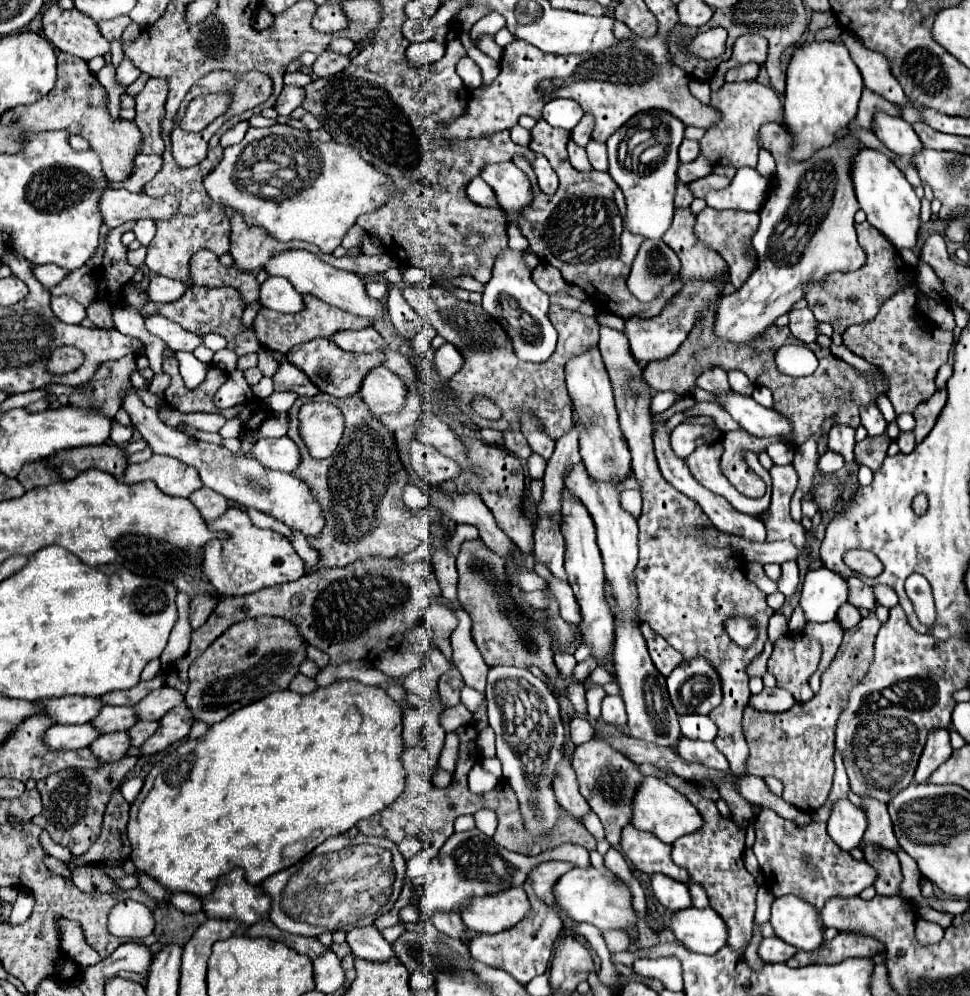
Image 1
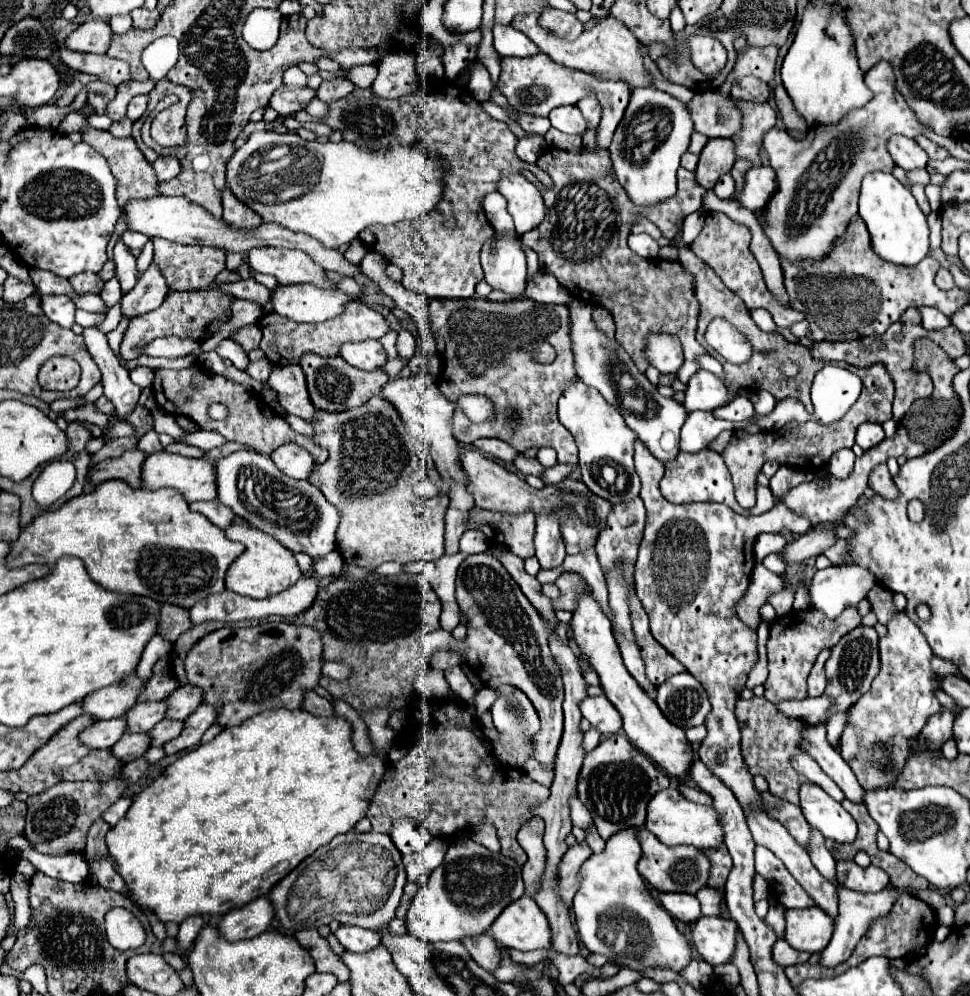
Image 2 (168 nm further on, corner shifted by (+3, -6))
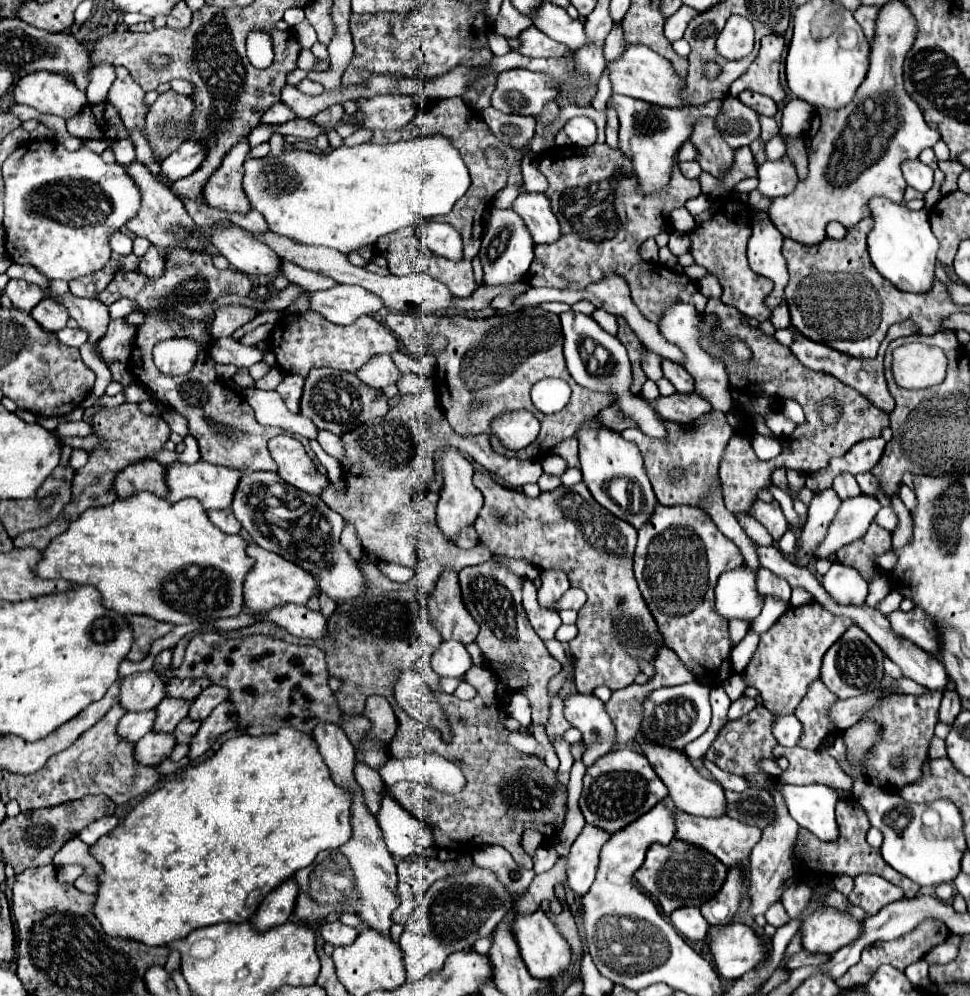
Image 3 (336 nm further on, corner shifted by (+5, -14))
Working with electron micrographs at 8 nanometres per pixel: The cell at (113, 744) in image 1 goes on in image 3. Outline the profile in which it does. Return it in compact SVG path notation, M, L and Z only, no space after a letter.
M148 732L138 742L134 742L134 758L144 766L154 766L170 756L174 748L174 734Z

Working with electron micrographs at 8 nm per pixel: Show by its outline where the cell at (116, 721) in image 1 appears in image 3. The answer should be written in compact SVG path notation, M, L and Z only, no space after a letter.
M164 698L158 708L154 708L156 712L156 720L154 720L154 728L156 732L172 732L174 726L188 714L190 708L190 700L178 700L178 698Z

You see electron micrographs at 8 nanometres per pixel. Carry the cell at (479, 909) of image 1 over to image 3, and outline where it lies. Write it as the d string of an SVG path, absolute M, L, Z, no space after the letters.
M536 910L534 914L514 914L510 918L510 930L518 942L522 960L528 966L528 972L532 976L542 978L542 980L550 980L550 978L566 972L566 968L570 964L570 954L572 954L570 946L542 910Z

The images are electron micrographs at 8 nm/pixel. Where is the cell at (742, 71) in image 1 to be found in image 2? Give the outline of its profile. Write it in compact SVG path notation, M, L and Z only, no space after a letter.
M748 76L748 78L740 78L738 82L734 82L732 92L730 92L730 96L736 98L736 100L758 102L758 104L768 102L768 100L770 100L770 94L772 94L770 86L764 84L764 82L758 80L758 78L752 78L752 76Z

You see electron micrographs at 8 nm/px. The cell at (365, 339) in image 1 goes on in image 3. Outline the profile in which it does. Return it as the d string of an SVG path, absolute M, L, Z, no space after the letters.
M378 354L372 356L358 372L356 376L366 382L370 388L382 390L388 384L396 384L396 380L400 378L400 370L396 368L396 364L392 362L392 358L388 354Z

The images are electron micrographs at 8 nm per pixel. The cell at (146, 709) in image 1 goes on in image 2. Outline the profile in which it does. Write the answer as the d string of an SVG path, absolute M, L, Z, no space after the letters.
M186 684L180 686L166 702L168 702L168 718L172 720L184 720L188 714L192 714L202 702L202 690L198 686Z

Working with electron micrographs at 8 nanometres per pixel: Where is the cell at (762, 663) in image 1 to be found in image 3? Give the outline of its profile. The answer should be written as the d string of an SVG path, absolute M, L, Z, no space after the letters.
M732 674L730 680L724 682L724 690L726 690L726 694L728 694L728 698L730 698L732 702L738 700L738 698L744 694L746 686L748 686L742 676L744 676L744 674Z

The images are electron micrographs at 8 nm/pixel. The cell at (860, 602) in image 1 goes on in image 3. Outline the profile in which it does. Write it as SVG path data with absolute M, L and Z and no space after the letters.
M914 608L910 612L894 610L886 618L896 636L902 636L902 638L914 642L916 646L920 646L922 650L926 650L930 654L938 652L938 640L934 634L934 626L930 626L930 622L926 622L926 618L922 618L922 610L914 610Z

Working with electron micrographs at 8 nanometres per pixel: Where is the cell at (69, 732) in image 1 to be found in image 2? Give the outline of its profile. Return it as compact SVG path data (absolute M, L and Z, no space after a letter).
M120 716L92 724L80 734L80 740L92 748L110 748L122 738L124 732L126 732L126 718Z

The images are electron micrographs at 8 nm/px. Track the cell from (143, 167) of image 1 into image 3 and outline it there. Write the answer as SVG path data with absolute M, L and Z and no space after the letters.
M182 142L182 146L172 152L164 162L162 162L162 172L160 176L166 178L168 182L176 182L180 178L190 176L202 162L204 158L204 148L198 142Z

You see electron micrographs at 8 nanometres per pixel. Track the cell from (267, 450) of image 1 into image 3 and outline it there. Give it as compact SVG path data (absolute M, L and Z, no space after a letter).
M286 434L276 436L268 442L268 450L278 466L278 476L284 482L308 494L320 494L328 484L328 478L318 474L316 464L296 438Z

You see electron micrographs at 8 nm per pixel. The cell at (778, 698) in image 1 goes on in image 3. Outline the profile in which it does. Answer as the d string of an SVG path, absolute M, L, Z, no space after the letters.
M864 694L858 698L848 698L848 700L838 700L830 706L828 718L836 730L848 730L858 722L862 712L870 706L874 706L878 700L882 700L886 694Z

